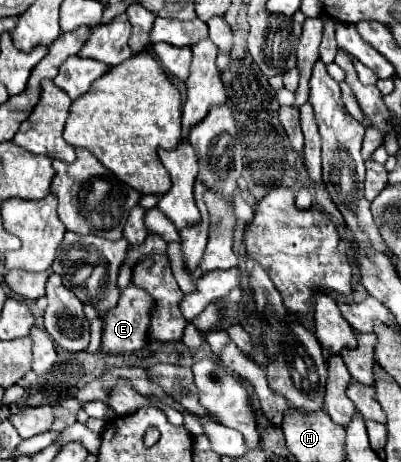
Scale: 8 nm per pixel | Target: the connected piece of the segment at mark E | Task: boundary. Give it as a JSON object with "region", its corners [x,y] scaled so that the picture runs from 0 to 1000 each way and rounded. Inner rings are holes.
{"region":[[[322,615],[292,662],[277,671],[242,671],[242,688],[257,697],[257,727],[252,727],[252,762],[262,766],[317,766],[317,762],[337,762],[352,758],[364,747],[367,710],[374,701],[372,671],[382,662],[382,649],[367,632],[357,632],[352,623]]]}

